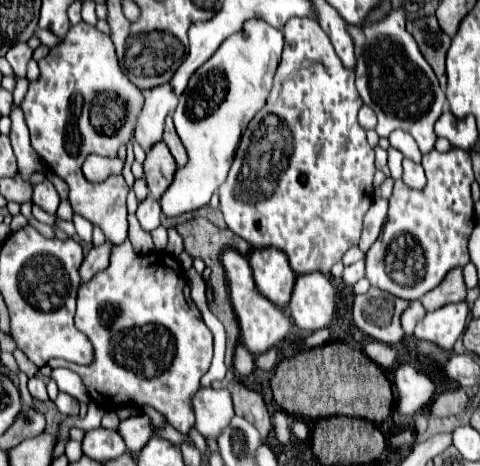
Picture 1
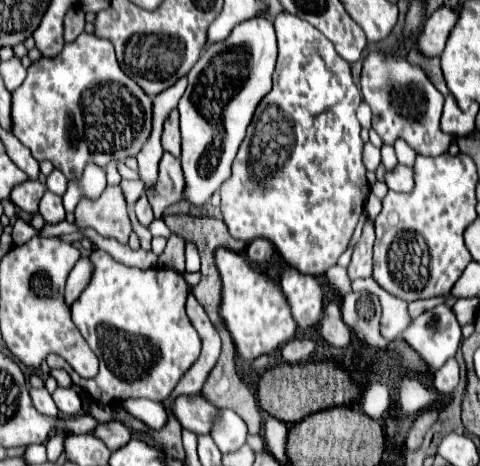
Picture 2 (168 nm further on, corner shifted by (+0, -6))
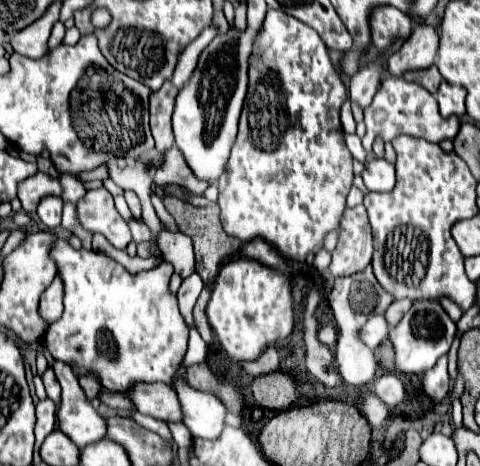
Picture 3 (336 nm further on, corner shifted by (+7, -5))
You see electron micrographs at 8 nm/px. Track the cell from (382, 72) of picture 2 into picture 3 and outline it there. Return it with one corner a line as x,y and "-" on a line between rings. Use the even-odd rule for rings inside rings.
391,77
381,81
381,87
375,93
373,103
365,109
365,125
367,133
363,137
363,147
369,157
373,157
371,145
377,135
383,137
383,141
391,141
397,135
411,135
411,137
423,137
431,143
441,143
443,139
453,139
459,131
459,117
443,119
437,107
437,99
425,91
423,87
409,83
399,77

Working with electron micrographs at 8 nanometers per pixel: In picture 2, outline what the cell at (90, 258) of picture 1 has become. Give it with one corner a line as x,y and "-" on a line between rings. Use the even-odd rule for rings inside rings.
82,256
76,266
72,268
70,276
68,276
68,282
66,282
66,292
64,292
64,298
68,300
68,304
76,302
78,296
84,292
84,288
90,284
90,278
92,278
92,272
94,272
94,266
90,262
88,256

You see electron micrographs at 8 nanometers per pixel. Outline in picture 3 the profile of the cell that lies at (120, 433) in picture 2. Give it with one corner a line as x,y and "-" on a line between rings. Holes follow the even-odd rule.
41,344
41,346
48,365
57,371
57,379
63,389
61,405
57,411
59,429
77,447
85,447
89,443
95,443
97,439
103,439
105,437
105,421
99,417
99,413
91,405
91,401
85,397
73,369
63,361
55,361
46,349
46,344

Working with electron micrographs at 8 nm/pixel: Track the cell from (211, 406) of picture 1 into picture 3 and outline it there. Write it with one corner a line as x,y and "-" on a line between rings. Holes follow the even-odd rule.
133,383
125,393
139,413
161,421
181,421
181,405
177,403
177,393
169,385

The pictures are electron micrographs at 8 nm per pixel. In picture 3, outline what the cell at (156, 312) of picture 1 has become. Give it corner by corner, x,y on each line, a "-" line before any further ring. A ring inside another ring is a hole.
57,239
51,249
51,259
57,263
59,275
63,279
63,299
65,311
59,321
55,321
45,333
47,349
59,361
65,361
79,375
87,371
97,371
101,383
109,391
125,391
131,383
171,383
185,351
189,329
177,307
177,297
169,293
169,279
173,275
173,265
163,261
159,267
131,275
123,265
99,251
73,249
65,239

